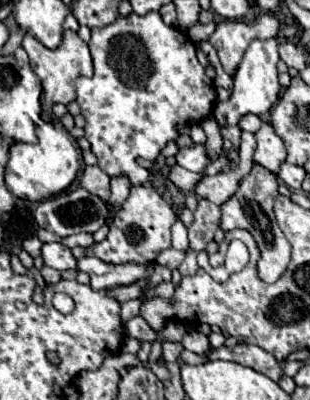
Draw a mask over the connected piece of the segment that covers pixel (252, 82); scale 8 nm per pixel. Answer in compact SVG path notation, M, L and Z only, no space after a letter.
M253 40L243 56L243 62L233 76L235 88L233 94L227 102L217 102L215 104L215 118L219 118L221 124L237 124L245 114L257 114L263 116L271 110L275 100L279 98L279 82L277 82L277 62L279 62L279 52L277 52L277 40Z

